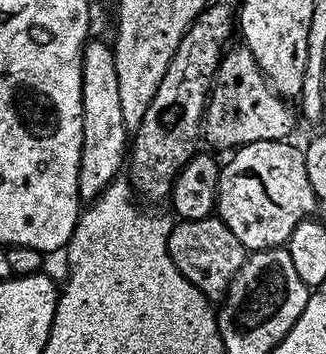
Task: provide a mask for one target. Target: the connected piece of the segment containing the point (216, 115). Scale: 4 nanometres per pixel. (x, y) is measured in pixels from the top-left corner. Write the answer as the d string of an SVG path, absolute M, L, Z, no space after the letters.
M237 44L237 46L231 45L229 49L223 53L220 64L218 65L218 71L214 73L214 85L210 88L210 96L206 99L206 117L204 119L204 138L205 141L210 141L212 145L215 146L213 149L227 150L227 152L233 151L237 147L242 147L244 145L252 144L253 141L280 141L282 139L289 139L290 133L294 130L294 114L296 118L296 110L292 107L293 105L288 104L287 99L282 98L281 95L274 92L271 89L270 83L266 79L266 75L262 73L261 68L258 66L257 61L253 58L252 52L249 48L243 44Z

